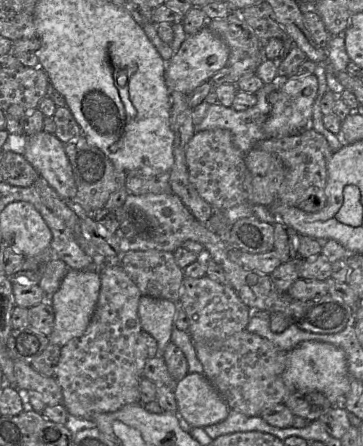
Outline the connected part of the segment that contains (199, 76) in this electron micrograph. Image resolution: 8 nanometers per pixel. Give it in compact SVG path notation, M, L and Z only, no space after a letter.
M207 26L188 35L167 63L166 83L169 90L189 94L227 65L229 53L227 44Z

